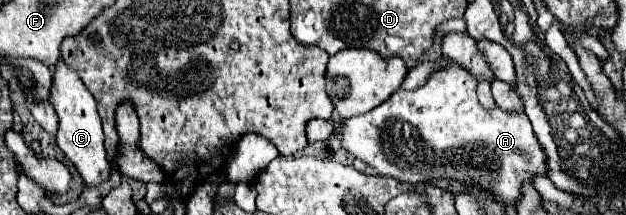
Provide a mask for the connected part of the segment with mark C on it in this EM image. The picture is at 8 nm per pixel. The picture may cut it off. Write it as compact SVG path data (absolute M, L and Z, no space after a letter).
M62 61L54 67L54 73L52 73L50 103L54 105L54 109L58 113L58 121L60 121L58 135L56 135L58 147L74 163L74 167L82 175L84 183L90 187L96 187L102 181L108 181L112 165L106 159L104 133L102 133L102 123L98 117L98 111L96 111L96 101L94 101L92 93L84 87L80 77L76 73L72 73Z

